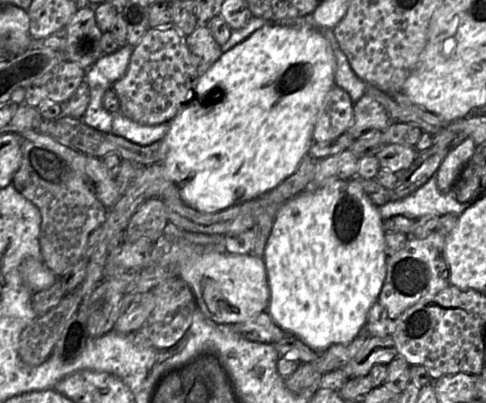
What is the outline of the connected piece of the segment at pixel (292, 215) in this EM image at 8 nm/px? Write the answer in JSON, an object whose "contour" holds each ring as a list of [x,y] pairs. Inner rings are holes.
{"contour":[[[357,177],[350,179],[330,178],[320,186],[314,189],[302,192],[282,204],[277,210],[270,236],[267,240],[264,254],[262,256],[268,288],[269,304],[267,312],[272,320],[287,334],[292,334],[301,338],[307,345],[318,353],[324,352],[330,346],[335,344],[348,344],[354,340],[365,328],[368,311],[370,307],[378,300],[381,288],[386,275],[387,256],[384,250],[384,228],[383,219],[379,213],[378,207],[371,201],[362,188],[361,182]]]}

